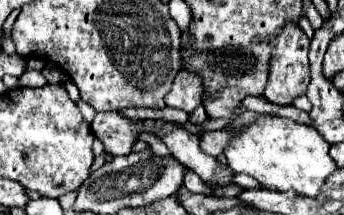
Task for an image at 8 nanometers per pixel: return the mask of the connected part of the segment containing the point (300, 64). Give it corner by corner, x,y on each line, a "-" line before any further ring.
290,24
290,28
284,28
280,36
274,40
274,64
270,64
270,80
264,90
264,98
272,104
288,106
294,102
294,98
304,96
306,88
310,84
310,66
308,66
308,48
310,40
306,34
296,26

